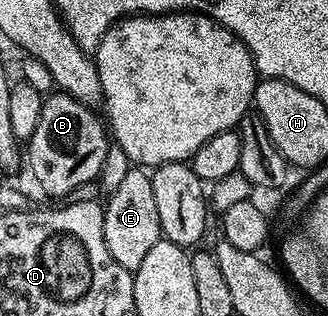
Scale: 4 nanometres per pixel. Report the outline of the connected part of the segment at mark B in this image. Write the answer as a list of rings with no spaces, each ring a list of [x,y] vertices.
[[[50,92],[43,97],[40,118],[36,123],[35,132],[28,139],[28,166],[30,162],[30,170],[44,193],[65,196],[74,188],[79,188],[80,184],[87,184],[88,181],[95,181],[99,177],[97,174],[106,162],[106,153],[109,152],[110,146],[112,150],[112,142],[103,119],[99,115],[98,119],[94,113],[85,102],[76,100],[70,94]]]

